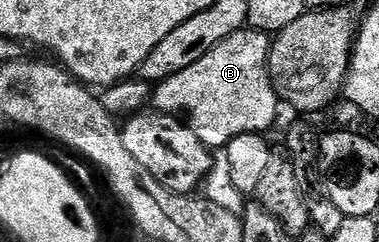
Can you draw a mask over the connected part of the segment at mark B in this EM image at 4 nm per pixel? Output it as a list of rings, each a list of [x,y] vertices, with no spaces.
[[[252,28],[227,36],[223,44],[215,44],[215,48],[211,48],[211,52],[203,56],[203,60],[191,64],[191,68],[183,68],[183,72],[175,72],[175,76],[156,83],[151,94],[152,105],[157,105],[154,107],[162,114],[180,118],[210,148],[225,148],[240,134],[268,132],[277,122],[277,106],[279,107],[277,90],[269,78],[270,45],[270,35]]]

